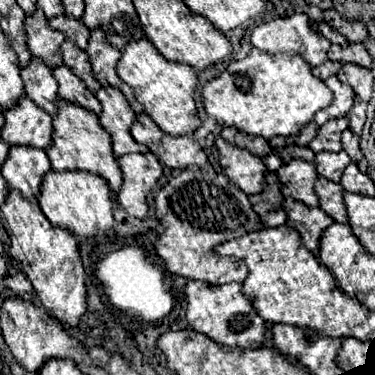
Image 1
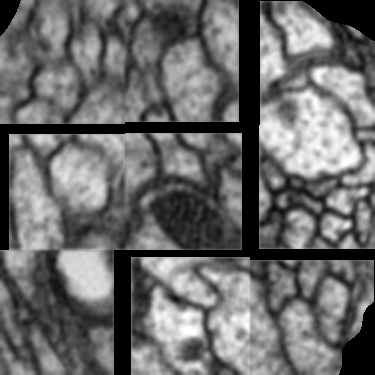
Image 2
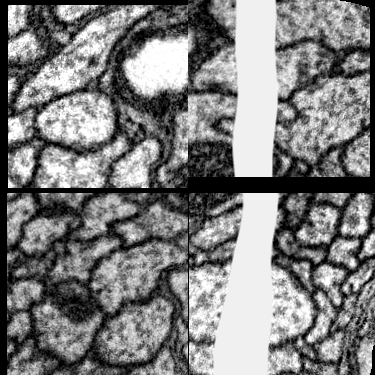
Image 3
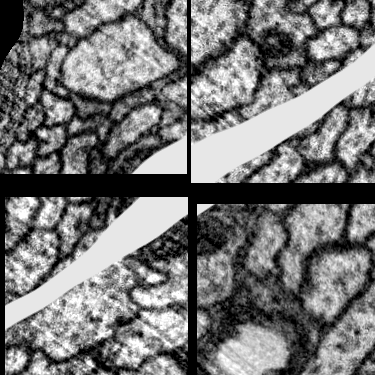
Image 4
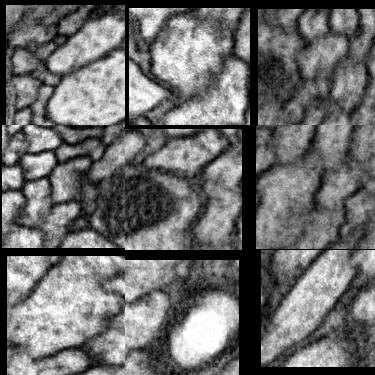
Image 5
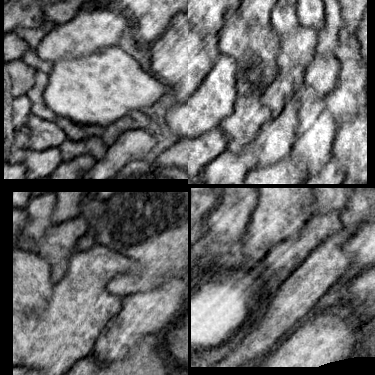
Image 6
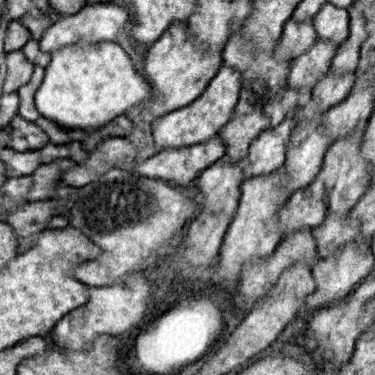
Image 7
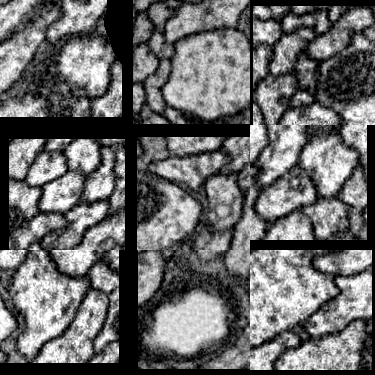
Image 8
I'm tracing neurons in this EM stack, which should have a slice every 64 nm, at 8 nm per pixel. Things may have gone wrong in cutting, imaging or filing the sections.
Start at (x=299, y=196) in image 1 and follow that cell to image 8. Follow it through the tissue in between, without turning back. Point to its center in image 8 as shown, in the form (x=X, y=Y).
(x=286, y=54)

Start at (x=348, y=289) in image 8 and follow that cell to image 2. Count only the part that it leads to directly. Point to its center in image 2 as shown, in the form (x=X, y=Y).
(x=176, y=328)

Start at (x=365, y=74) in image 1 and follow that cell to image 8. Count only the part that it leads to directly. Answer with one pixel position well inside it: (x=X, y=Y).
(x=145, y=65)

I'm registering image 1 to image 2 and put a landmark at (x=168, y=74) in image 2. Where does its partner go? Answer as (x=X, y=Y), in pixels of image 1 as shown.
(x=134, y=87)

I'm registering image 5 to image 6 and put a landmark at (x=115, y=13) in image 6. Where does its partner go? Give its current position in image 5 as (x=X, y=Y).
(x=120, y=15)

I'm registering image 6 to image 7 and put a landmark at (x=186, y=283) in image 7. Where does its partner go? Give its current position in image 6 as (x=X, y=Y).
(x=206, y=270)

